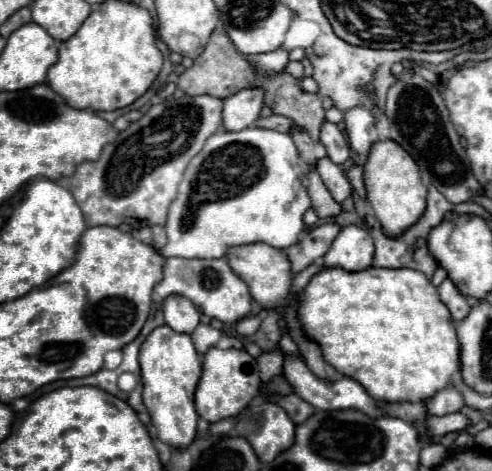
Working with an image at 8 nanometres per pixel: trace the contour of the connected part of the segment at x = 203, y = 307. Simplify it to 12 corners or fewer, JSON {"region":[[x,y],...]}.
{"region":[[167,258],[159,298],[183,294],[231,326],[251,310],[227,258]]}

